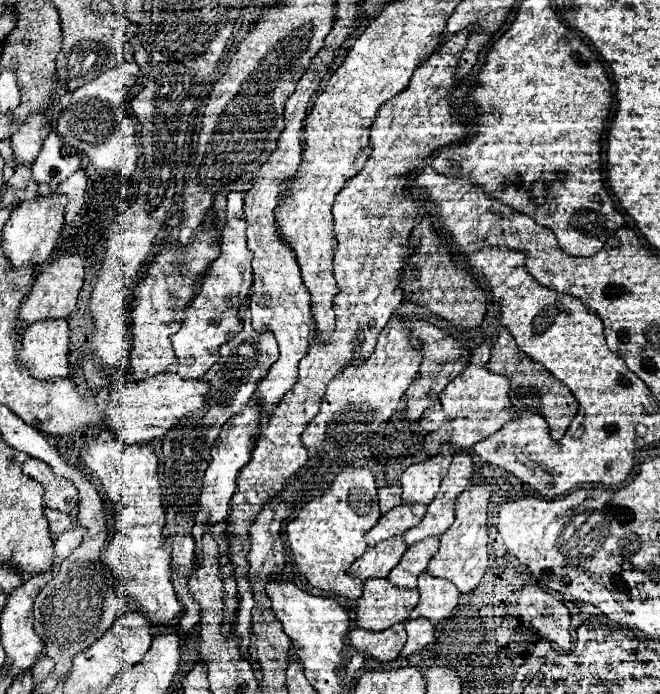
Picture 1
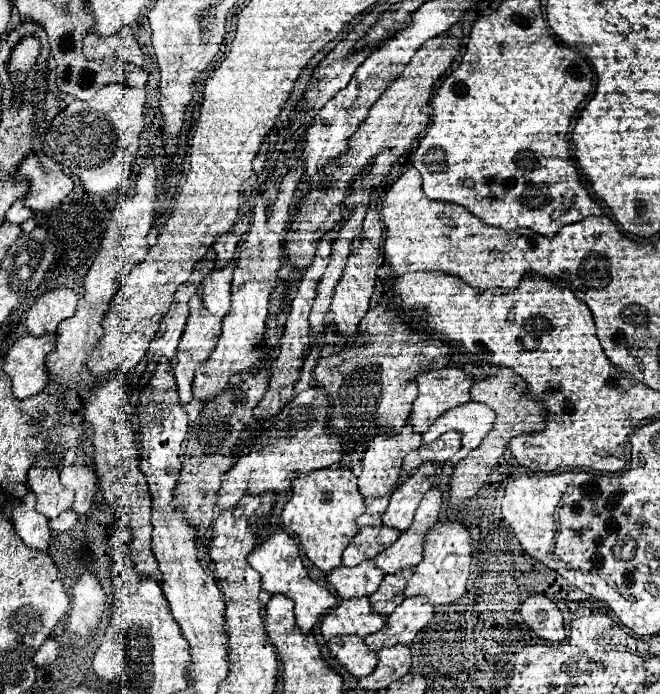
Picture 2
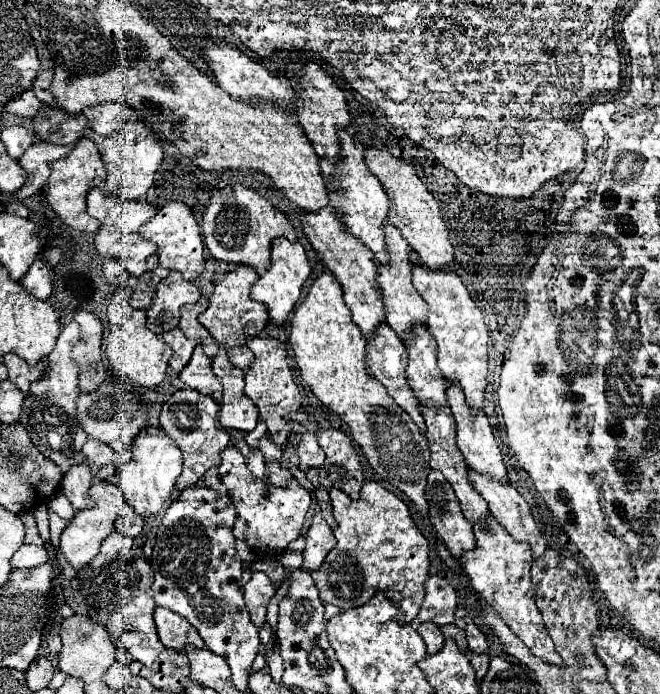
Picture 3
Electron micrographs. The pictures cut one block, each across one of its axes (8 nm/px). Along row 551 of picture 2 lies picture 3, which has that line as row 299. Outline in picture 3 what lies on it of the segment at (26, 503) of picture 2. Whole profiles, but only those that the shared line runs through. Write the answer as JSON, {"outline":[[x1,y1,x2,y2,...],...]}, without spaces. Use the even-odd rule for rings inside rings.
{"outline":[[36,260,30,270,26,272,26,276,22,276,20,280,22,288,38,298,38,300,48,300,48,296,52,294,52,280,50,280,50,274,48,274,48,268,44,266,42,260]]}

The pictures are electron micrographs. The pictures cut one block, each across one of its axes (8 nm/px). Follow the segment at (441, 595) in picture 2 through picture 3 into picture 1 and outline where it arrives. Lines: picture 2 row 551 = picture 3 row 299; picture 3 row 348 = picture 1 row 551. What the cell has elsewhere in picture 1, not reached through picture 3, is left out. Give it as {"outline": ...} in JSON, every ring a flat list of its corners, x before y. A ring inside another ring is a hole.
{"outline":[[468,486,458,498,456,498,456,520,454,524,442,534,440,538,440,550,432,556,428,564,428,572,446,578,456,584,460,594,472,592,488,566,488,528,486,528,486,512,490,502,490,490,484,486]]}

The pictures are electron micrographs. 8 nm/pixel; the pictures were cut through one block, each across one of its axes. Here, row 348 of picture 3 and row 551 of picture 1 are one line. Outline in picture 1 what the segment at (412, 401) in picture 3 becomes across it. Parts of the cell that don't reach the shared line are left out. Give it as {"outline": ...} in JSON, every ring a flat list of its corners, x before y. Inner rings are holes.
{"outline":[[402,536,388,538,386,542,378,542,376,546,370,546,352,566,350,574,360,576,362,580,368,578,386,578,390,570,400,562,400,558,406,552,406,542]]}

